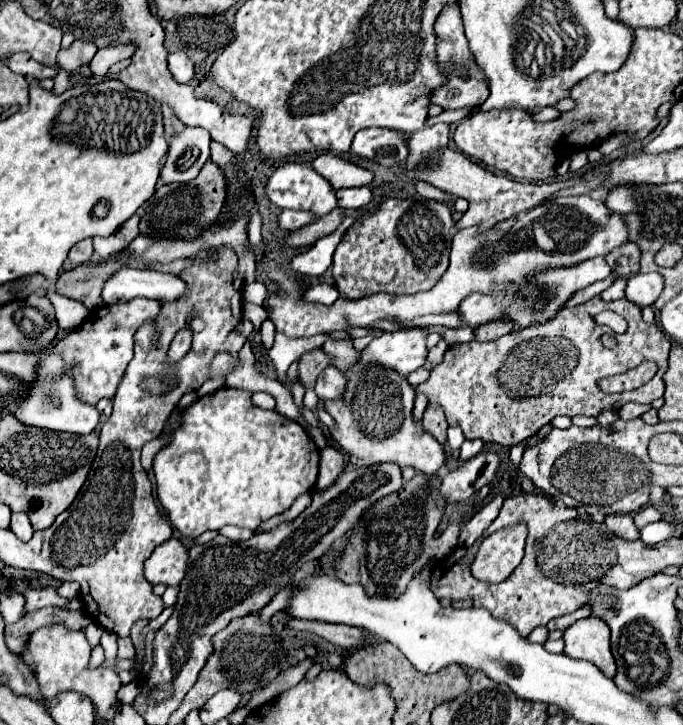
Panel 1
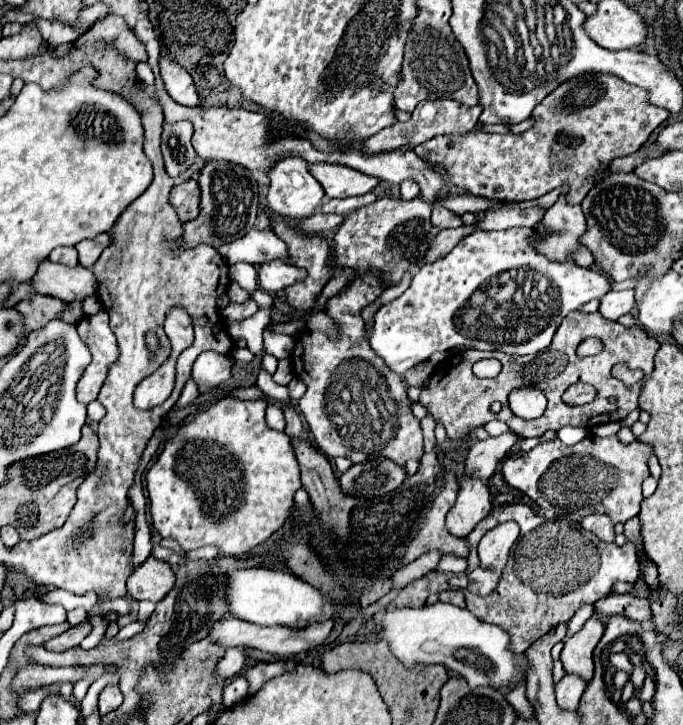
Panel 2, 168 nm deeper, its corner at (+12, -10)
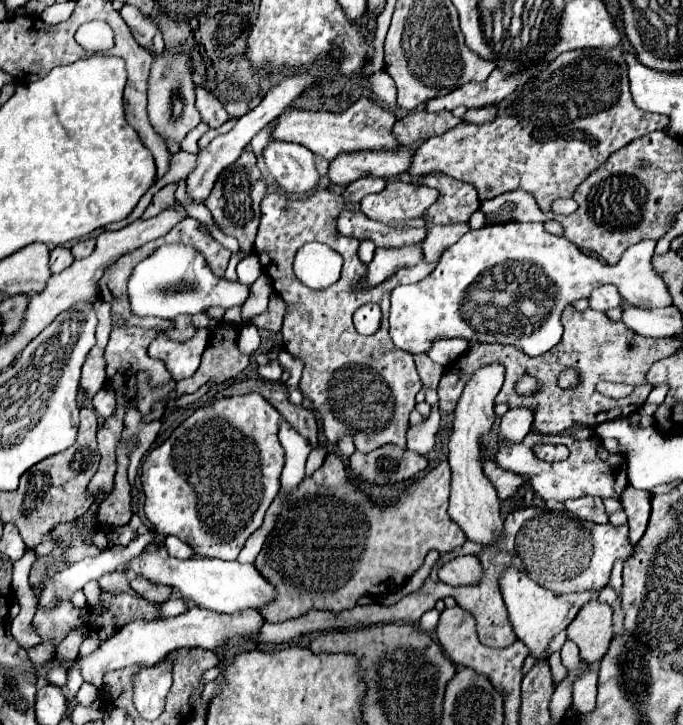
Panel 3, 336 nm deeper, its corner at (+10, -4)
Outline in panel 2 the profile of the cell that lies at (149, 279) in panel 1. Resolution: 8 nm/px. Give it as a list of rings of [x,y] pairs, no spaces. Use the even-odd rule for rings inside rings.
[[[44,258],[44,262],[40,262],[40,270],[30,280],[30,284],[36,294],[54,296],[64,302],[72,302],[76,298],[84,300],[96,294],[96,278],[90,268],[66,268],[50,262],[50,258]]]

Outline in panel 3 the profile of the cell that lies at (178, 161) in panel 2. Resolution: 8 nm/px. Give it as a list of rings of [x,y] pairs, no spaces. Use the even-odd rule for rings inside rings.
[[[168,50],[154,60],[152,66],[152,74],[150,74],[150,88],[148,88],[148,118],[150,124],[154,128],[154,132],[162,138],[162,140],[172,140],[176,144],[180,144],[184,140],[184,136],[200,124],[200,112],[194,108],[194,82],[192,82],[192,66],[190,66],[190,58],[188,56],[180,56],[180,54],[170,54]],[[166,68],[172,68],[166,76]],[[180,100],[184,104],[184,110],[180,114],[178,120],[172,120],[172,106],[174,102]]]

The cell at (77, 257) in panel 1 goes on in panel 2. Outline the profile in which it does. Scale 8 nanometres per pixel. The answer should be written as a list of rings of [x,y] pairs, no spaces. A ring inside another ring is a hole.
[[[56,248],[56,250],[52,250],[50,260],[52,260],[52,262],[60,262],[60,264],[70,266],[70,268],[78,266],[78,254],[76,254],[76,248]]]

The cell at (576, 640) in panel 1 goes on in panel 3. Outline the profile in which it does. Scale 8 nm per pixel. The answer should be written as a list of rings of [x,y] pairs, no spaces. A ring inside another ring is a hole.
[[[590,600],[566,628],[568,640],[580,648],[580,656],[588,664],[598,664],[606,654],[612,638],[612,608]]]

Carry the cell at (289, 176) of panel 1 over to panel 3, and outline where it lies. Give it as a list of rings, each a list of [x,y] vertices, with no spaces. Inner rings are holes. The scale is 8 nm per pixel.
[[[270,140],[264,150],[264,162],[286,194],[310,194],[316,190],[320,174],[314,160],[314,152],[300,144]]]

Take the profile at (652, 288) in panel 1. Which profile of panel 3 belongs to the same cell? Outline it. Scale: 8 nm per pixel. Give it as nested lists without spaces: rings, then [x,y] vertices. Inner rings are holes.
[[[608,284],[608,286],[602,286],[602,288],[596,288],[592,294],[590,294],[590,308],[592,310],[600,310],[600,312],[606,312],[610,308],[618,308],[622,304],[622,296],[618,292],[616,286]]]

